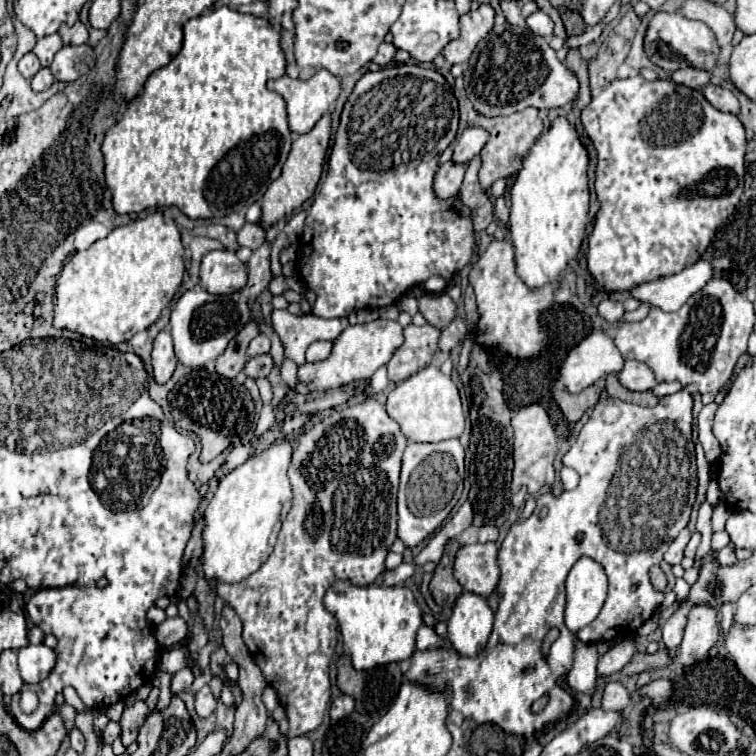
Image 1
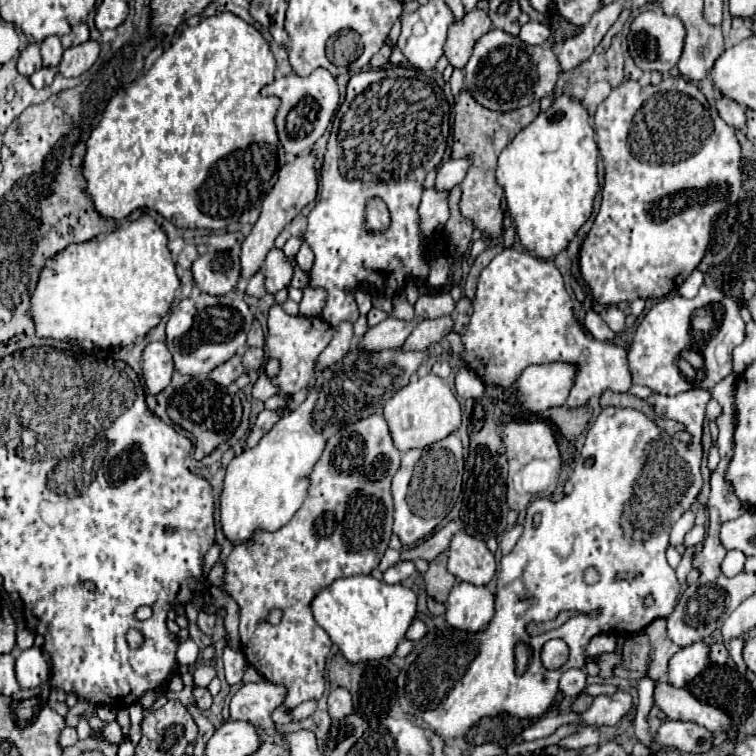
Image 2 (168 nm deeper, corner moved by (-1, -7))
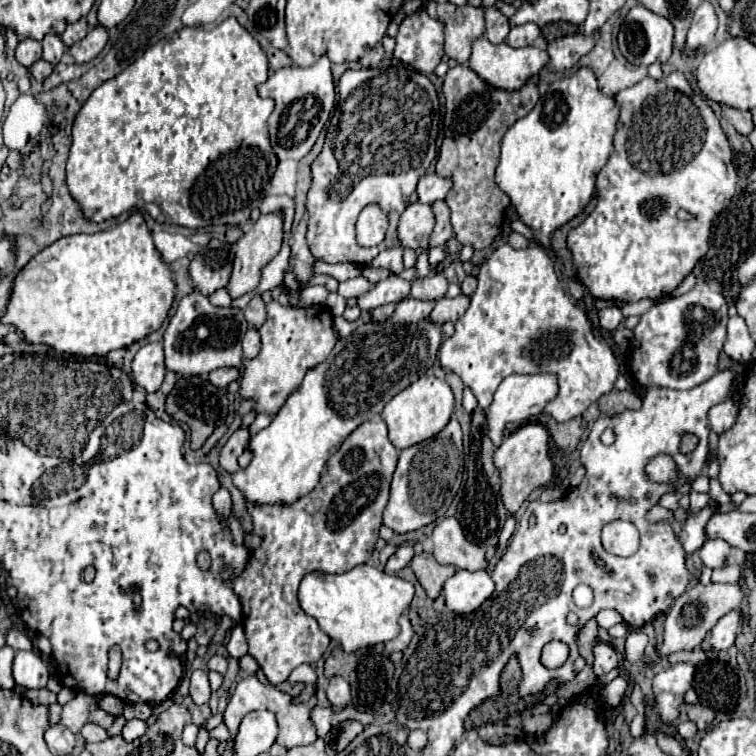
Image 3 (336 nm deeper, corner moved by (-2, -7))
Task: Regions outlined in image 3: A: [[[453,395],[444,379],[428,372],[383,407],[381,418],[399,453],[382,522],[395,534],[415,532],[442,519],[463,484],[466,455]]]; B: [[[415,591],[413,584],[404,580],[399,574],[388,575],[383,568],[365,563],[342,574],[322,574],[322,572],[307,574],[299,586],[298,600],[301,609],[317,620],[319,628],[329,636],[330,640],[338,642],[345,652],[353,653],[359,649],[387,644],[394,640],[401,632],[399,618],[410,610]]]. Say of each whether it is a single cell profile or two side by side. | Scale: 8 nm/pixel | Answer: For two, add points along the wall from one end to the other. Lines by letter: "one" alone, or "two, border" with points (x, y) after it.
A: two, border (455, 415), (437, 435), (405, 447), (399, 452)
B: one

